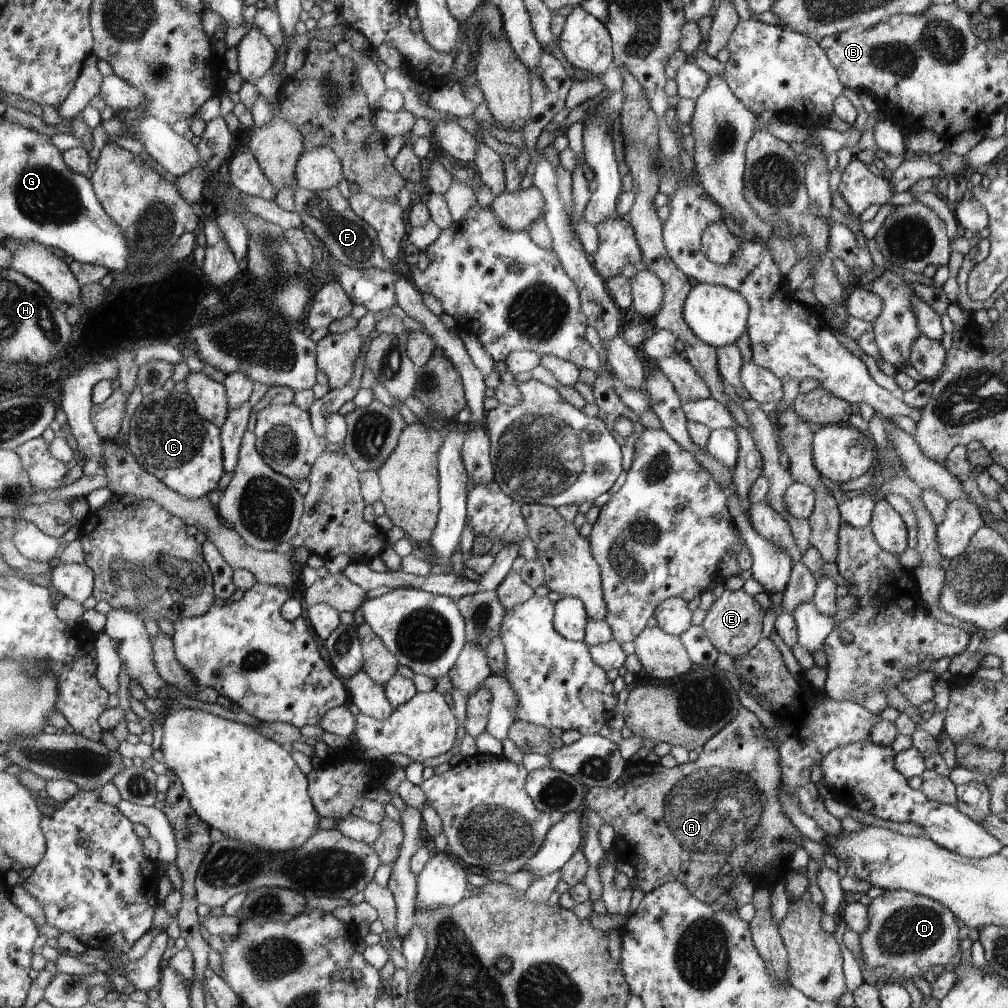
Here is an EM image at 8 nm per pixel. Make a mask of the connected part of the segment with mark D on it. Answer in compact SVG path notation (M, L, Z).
M887 890L867 906L869 925L859 936L863 957L860 961L861 972L868 983L876 982L880 986L881 978L904 978L922 976L924 972L932 970L934 966L948 964L950 958L960 951L962 926L956 922L954 914L947 906L936 902L924 895L914 894L907 890Z

